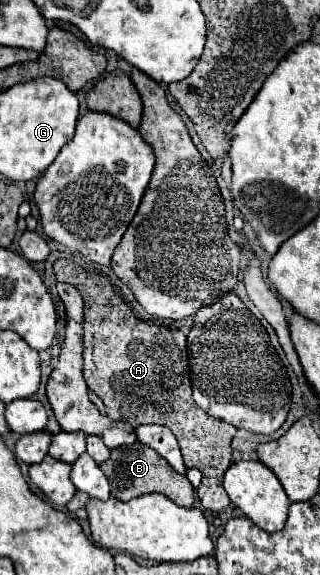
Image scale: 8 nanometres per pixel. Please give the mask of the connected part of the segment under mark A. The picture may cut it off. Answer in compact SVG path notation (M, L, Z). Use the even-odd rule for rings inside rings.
M58 259L54 275L58 281L74 285L84 297L84 379L88 389L104 401L108 417L130 421L134 429L144 423L170 427L180 443L184 465L196 467L202 473L198 487L202 507L214 513L226 509L230 499L222 487L222 477L232 465L230 441L236 427L210 417L192 399L186 355L186 335L192 319L164 325L164 319L150 317L146 311L130 311L130 305L122 301L110 281L82 269L70 259Z

